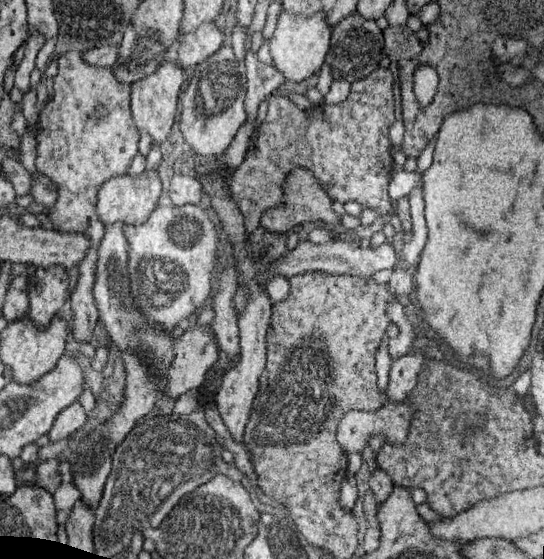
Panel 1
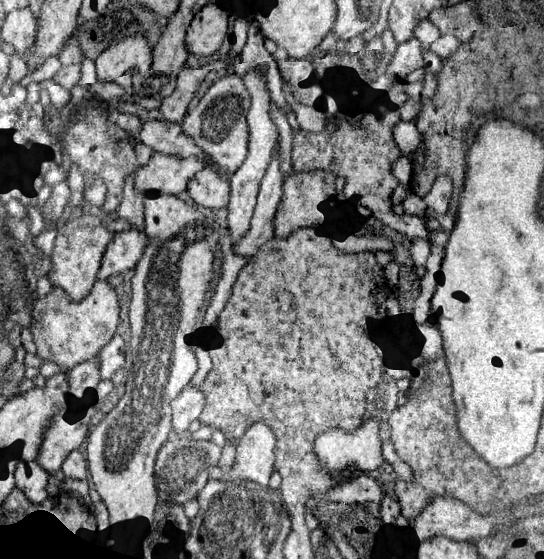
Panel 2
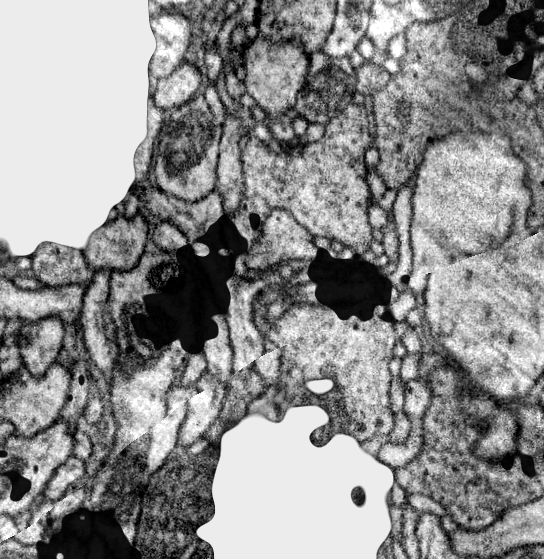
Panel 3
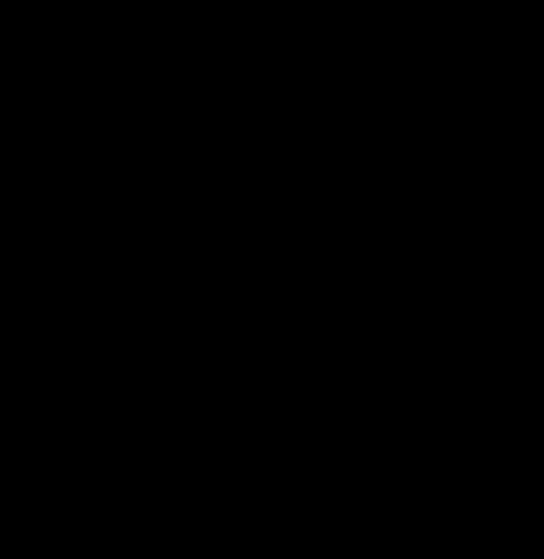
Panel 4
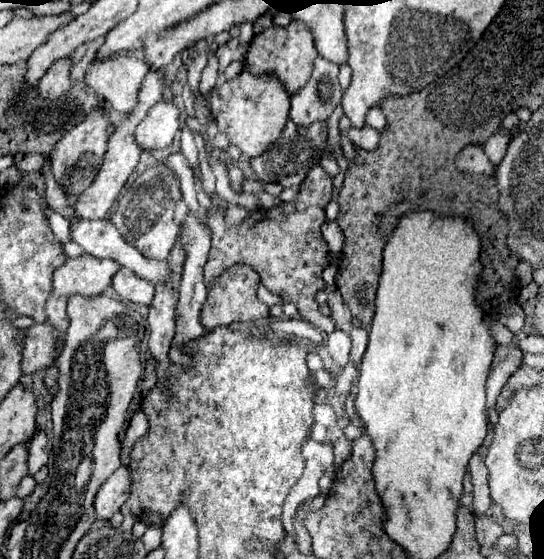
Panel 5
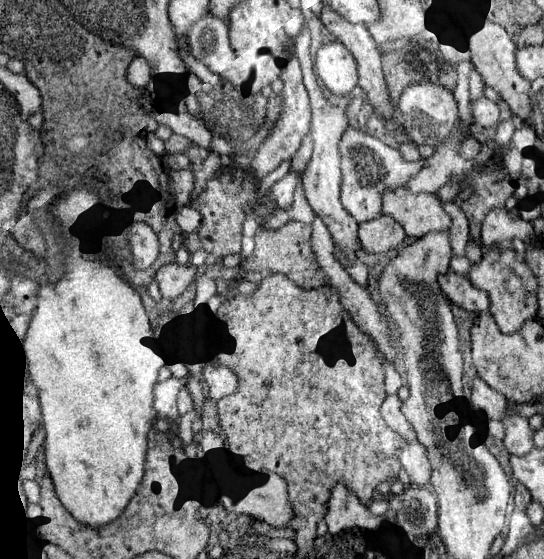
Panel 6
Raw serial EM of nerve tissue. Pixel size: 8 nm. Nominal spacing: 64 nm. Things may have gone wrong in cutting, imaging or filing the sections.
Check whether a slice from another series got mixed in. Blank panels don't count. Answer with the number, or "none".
none

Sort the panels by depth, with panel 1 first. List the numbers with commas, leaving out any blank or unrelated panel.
1, 3, 5, 2, 6

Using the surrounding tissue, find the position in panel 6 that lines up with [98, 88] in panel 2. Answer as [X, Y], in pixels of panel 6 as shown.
[485, 128]

